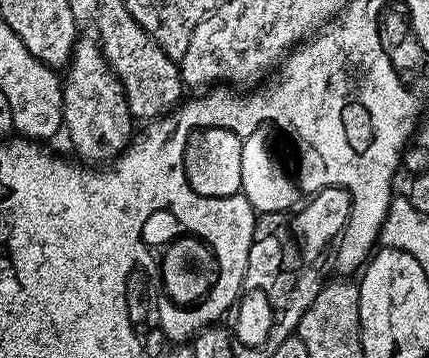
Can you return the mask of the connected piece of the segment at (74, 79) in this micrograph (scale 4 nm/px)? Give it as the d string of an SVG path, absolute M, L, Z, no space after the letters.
M79 37L64 77L61 79L63 92L63 123L65 133L70 133L70 142L79 159L86 164L106 164L118 157L132 137L130 122L132 115L126 103L122 82L114 68L107 64L102 47L93 37Z

